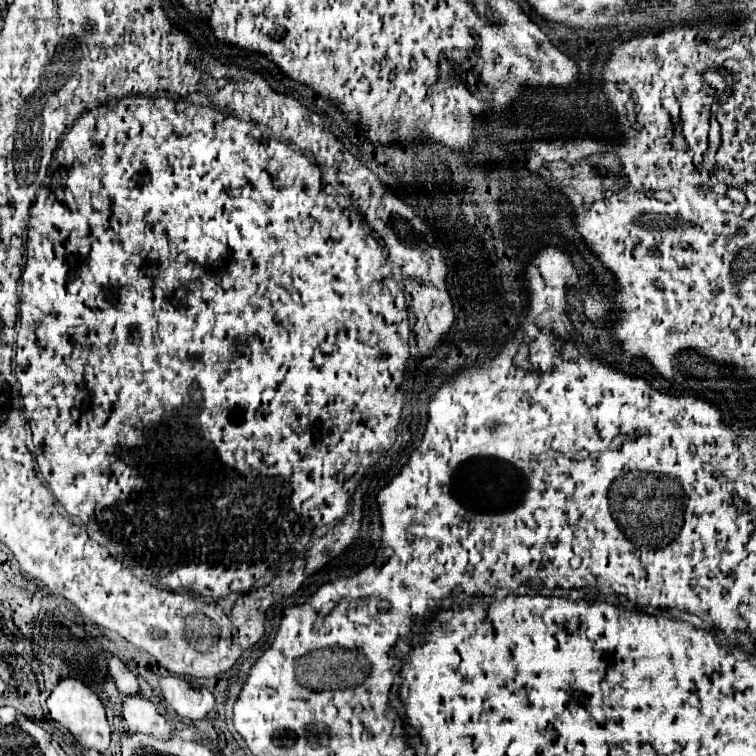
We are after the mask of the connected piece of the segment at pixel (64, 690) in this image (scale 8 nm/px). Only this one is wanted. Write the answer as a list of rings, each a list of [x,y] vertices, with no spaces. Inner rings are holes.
[[[66,677],[62,679],[56,689],[52,691],[52,695],[48,697],[48,709],[50,709],[50,717],[60,723],[62,727],[66,727],[74,739],[84,745],[86,749],[96,749],[98,753],[106,751],[110,745],[110,729],[108,729],[108,721],[106,721],[106,713],[104,713],[104,705],[100,703],[100,699],[96,697],[96,693],[92,689],[88,689],[82,681]]]

